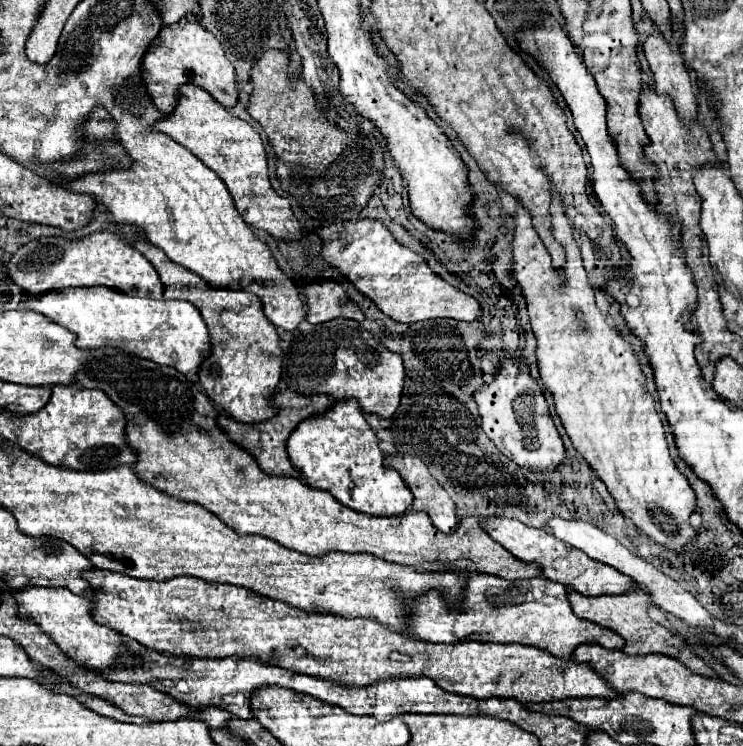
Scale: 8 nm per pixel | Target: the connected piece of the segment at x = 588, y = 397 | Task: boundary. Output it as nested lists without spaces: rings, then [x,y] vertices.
[[[551,191],[551,231],[553,237],[563,245],[567,261],[561,269],[551,265],[551,255],[541,243],[539,235],[531,225],[531,217],[525,205],[517,203],[517,211],[513,215],[515,231],[513,231],[513,277],[523,291],[527,301],[527,311],[531,319],[531,327],[537,339],[537,363],[545,389],[551,391],[557,415],[571,437],[573,447],[585,457],[597,477],[607,485],[607,491],[615,499],[619,511],[629,517],[645,535],[649,535],[655,543],[667,545],[675,553],[683,553],[685,543],[695,537],[695,529],[689,525],[689,515],[695,509],[695,493],[687,481],[687,477],[677,469],[671,459],[669,445],[665,439],[665,429],[655,411],[653,397],[647,391],[647,377],[643,373],[641,361],[633,351],[627,337],[611,327],[609,315],[601,313],[595,303],[595,289],[589,283],[587,271],[583,267],[583,259],[573,235],[573,227],[563,209],[563,201],[557,191]]]

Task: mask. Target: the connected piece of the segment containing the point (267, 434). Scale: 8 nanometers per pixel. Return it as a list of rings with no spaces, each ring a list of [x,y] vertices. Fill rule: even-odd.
[[[279,391],[273,399],[273,403],[277,403],[279,411],[275,417],[267,419],[267,421],[261,421],[261,423],[239,423],[231,417],[219,417],[219,425],[221,429],[235,441],[239,443],[239,447],[243,447],[245,451],[249,451],[259,467],[269,473],[269,475],[289,475],[289,477],[303,477],[303,473],[291,463],[289,455],[287,455],[287,439],[289,435],[293,433],[293,429],[313,417],[313,415],[321,415],[325,413],[329,407],[331,407],[331,397],[327,395],[295,395],[293,391]]]

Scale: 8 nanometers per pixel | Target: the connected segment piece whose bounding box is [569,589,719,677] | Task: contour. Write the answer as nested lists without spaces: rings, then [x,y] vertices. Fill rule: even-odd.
[[[569,589],[569,601],[571,601],[571,607],[575,611],[577,617],[583,617],[583,619],[589,619],[593,623],[599,623],[615,633],[619,633],[627,643],[623,647],[625,653],[629,655],[637,655],[637,653],[663,653],[663,655],[671,655],[679,661],[683,661],[691,671],[699,673],[699,675],[707,675],[707,677],[719,677],[699,655],[695,655],[687,643],[681,639],[681,635],[673,633],[671,629],[655,623],[651,617],[649,617],[649,609],[653,607],[653,601],[651,601],[651,595],[643,589],[637,589],[633,593],[623,593],[623,595],[597,595],[597,597],[587,597],[587,595],[581,595],[581,593],[575,593]]]

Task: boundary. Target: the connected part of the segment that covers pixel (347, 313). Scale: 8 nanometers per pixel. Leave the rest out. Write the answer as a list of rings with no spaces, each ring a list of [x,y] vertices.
[[[333,279],[307,283],[303,289],[303,297],[307,299],[309,305],[309,315],[307,315],[309,323],[323,323],[335,317],[347,317],[355,321],[365,319],[363,311],[351,301],[345,287],[341,287]]]

